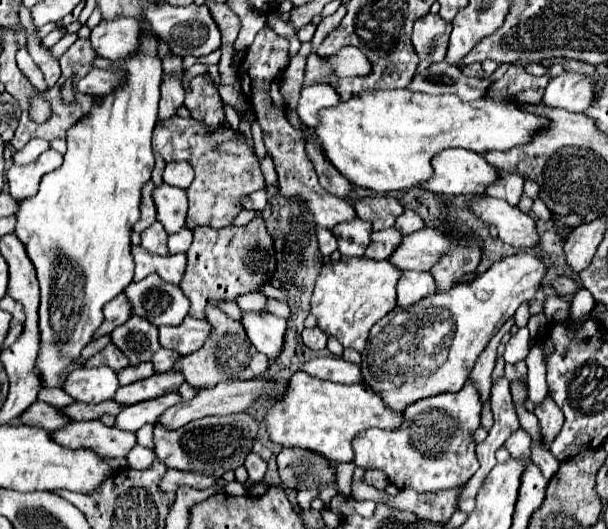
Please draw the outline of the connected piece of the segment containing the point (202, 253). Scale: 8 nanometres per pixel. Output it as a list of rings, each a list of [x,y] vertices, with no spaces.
[[[254,218],[248,226],[236,228],[226,226],[214,230],[212,226],[192,228],[194,240],[186,252],[188,264],[178,284],[184,296],[190,300],[192,318],[204,318],[206,304],[216,304],[220,300],[236,300],[236,296],[246,292],[256,292],[262,284],[268,282],[268,276],[274,272],[274,248],[272,238],[262,226],[262,218]]]

